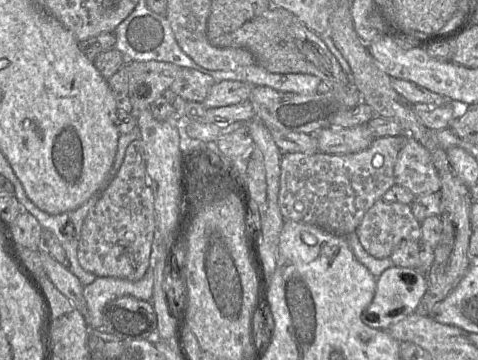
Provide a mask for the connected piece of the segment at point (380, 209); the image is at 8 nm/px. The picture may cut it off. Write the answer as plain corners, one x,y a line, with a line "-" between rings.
383,198
376,201
365,213
355,233
366,252
376,258
389,257
403,240
420,241
422,236
421,225
410,205
387,202

